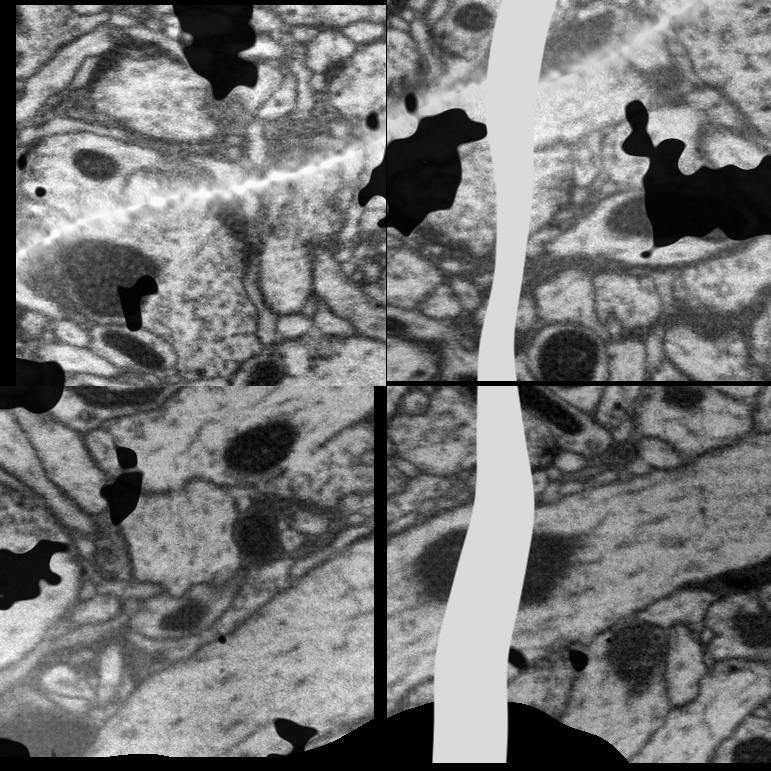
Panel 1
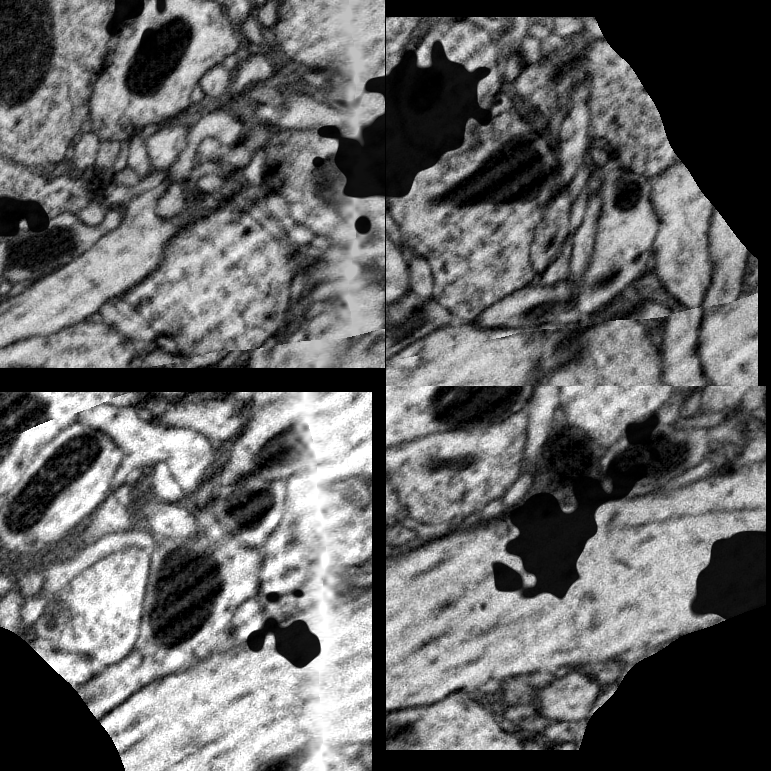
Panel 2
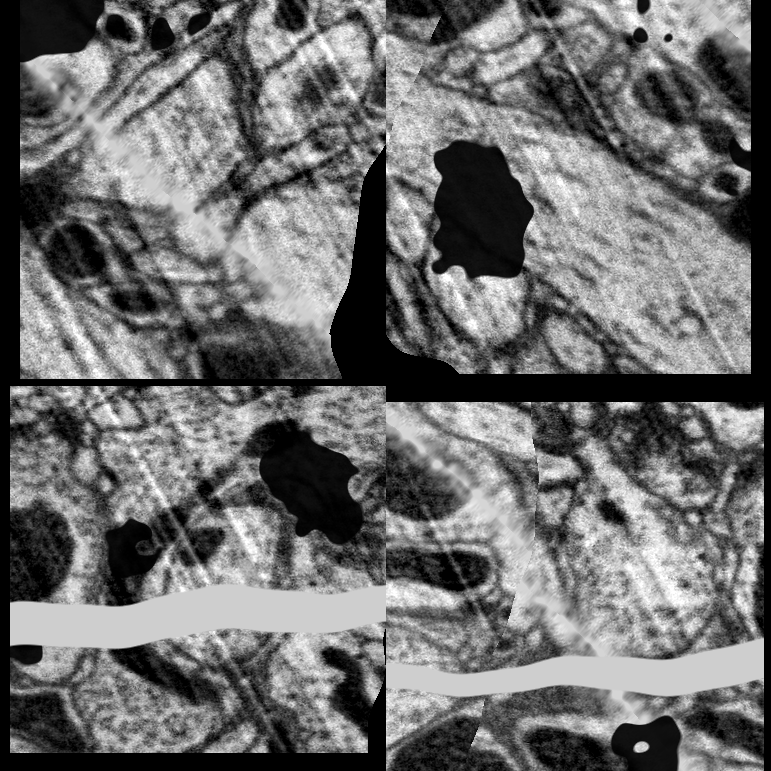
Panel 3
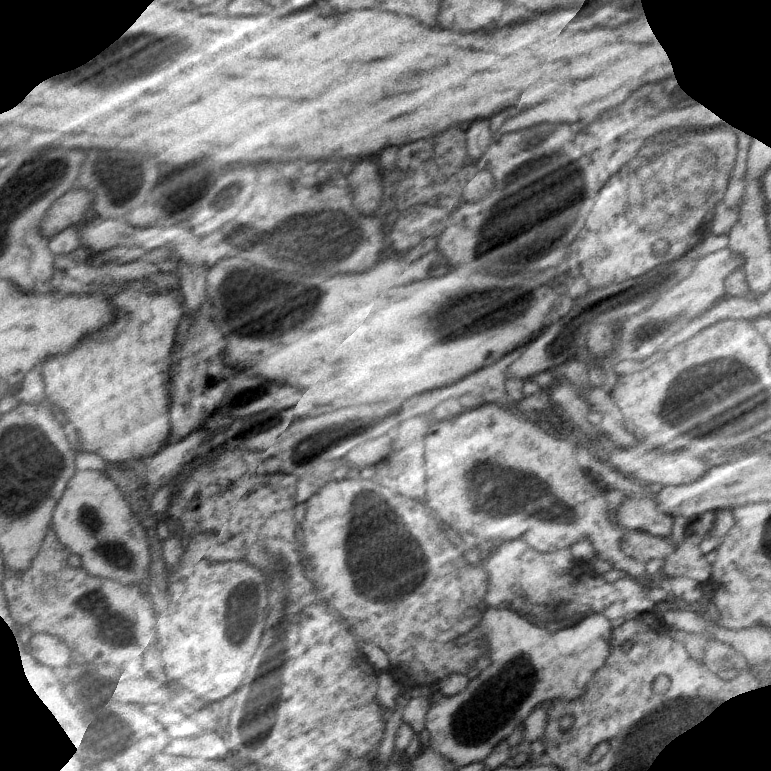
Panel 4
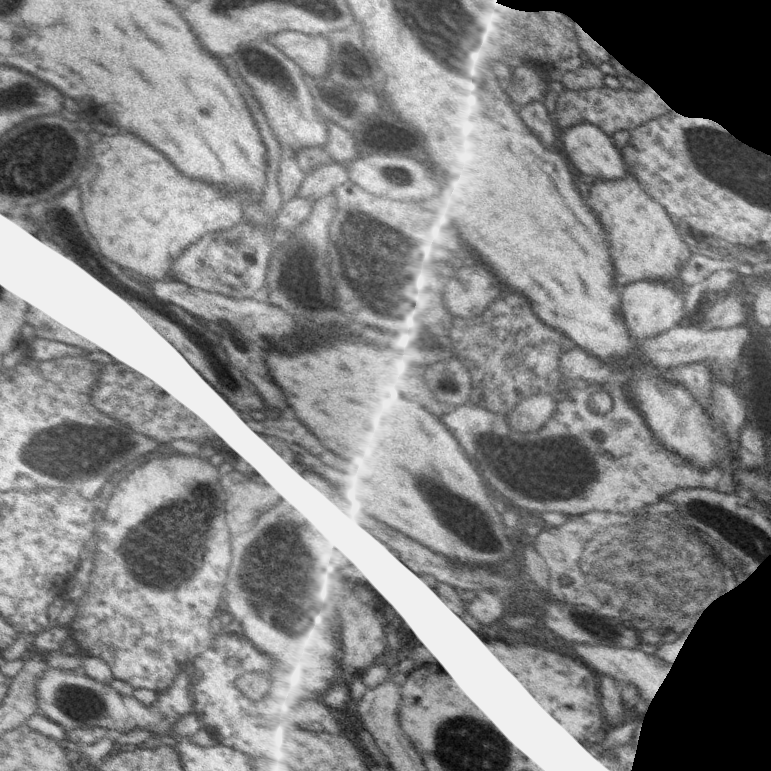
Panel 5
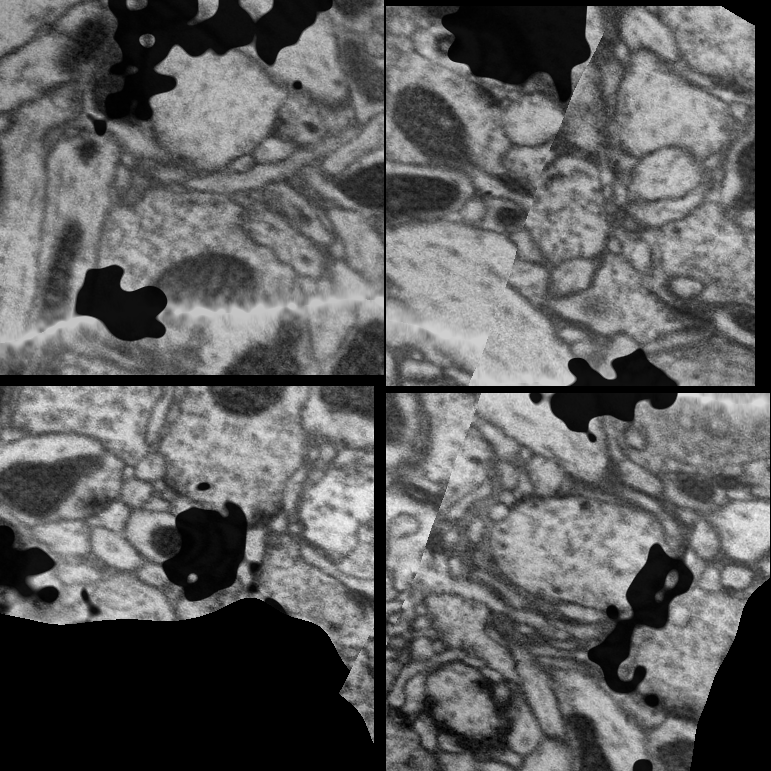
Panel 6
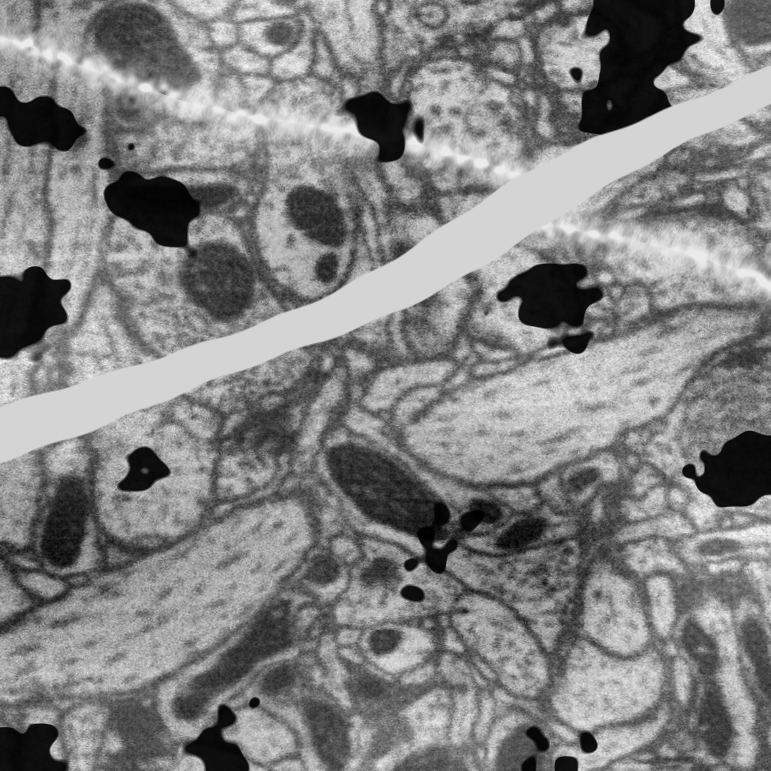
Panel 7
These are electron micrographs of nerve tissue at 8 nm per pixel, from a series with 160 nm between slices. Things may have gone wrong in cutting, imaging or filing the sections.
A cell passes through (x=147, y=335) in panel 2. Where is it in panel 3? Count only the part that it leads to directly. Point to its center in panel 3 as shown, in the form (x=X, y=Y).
(x=552, y=504)

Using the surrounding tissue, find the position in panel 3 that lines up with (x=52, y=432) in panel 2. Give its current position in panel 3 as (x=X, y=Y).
(x=471, y=526)

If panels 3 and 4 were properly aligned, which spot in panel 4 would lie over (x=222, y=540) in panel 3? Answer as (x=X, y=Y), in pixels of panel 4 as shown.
(x=223, y=661)

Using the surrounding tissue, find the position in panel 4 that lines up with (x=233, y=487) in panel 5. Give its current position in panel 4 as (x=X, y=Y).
(x=377, y=475)

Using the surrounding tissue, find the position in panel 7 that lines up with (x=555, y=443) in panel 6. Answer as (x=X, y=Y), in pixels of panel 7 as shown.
(x=626, y=358)

